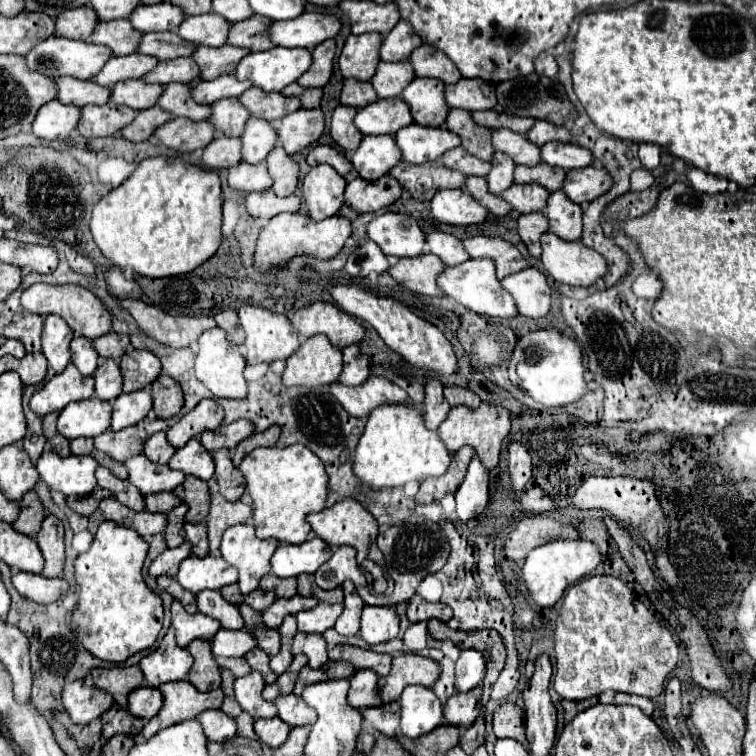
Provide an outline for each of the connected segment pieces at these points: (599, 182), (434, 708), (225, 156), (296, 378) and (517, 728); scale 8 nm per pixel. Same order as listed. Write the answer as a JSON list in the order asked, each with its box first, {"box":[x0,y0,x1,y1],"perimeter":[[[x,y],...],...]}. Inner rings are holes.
[{"box":[561,165,611,205],"perimeter":[[[599,165],[567,171],[567,177],[561,187],[567,199],[571,199],[577,205],[589,203],[591,199],[597,199],[609,189],[611,189],[611,175],[607,175],[607,171],[603,171],[603,167]]]},{"box":[401,687,443,739],"perimeter":[[[407,687],[401,697],[401,733],[417,739],[443,723],[443,707],[431,689]]]},{"box":[201,137,241,169],"perimeter":[[[215,137],[205,147],[205,151],[201,155],[201,163],[207,169],[233,167],[239,161],[241,161],[241,155],[239,155],[239,139],[231,139],[231,137]]]},{"box":[283,335,341,387],"perimeter":[[[315,335],[307,339],[295,355],[287,359],[287,367],[283,373],[283,385],[295,387],[319,387],[331,385],[341,375],[341,351],[331,347],[325,335]]]},{"box":[493,703,529,747],"perimeter":[[[515,703],[501,705],[493,715],[493,731],[497,739],[515,739],[523,747],[529,747],[525,739],[525,711]]]}]

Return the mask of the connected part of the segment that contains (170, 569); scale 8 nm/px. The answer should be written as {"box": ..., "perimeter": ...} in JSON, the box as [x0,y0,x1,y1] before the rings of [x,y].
{"box":[149,541,191,577],"perimeter":[[[185,541],[183,545],[175,547],[175,549],[165,549],[149,567],[149,575],[151,577],[161,577],[161,575],[167,575],[167,577],[175,577],[177,575],[177,569],[179,569],[179,563],[191,555],[191,545]]]}

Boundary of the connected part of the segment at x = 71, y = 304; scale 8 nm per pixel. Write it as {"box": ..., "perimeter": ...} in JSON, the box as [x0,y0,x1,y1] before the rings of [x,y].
{"box":[21,283,111,339],"perimeter":[[[37,283],[37,285],[31,285],[23,291],[21,305],[29,313],[37,313],[37,315],[43,315],[43,317],[45,315],[63,317],[77,337],[97,339],[97,337],[109,333],[109,329],[111,329],[109,311],[105,311],[99,297],[95,297],[91,291],[83,289],[81,285],[45,285],[45,283]]]}

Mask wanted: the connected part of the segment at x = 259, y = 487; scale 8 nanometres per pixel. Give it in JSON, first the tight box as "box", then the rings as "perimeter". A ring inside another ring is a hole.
{"box":[239,445,327,545],"perimeter":[[[303,445],[291,447],[259,447],[251,451],[239,465],[245,477],[245,491],[253,499],[253,525],[257,539],[277,539],[279,543],[299,545],[307,539],[311,527],[305,517],[311,511],[325,509],[327,473],[321,459]]]}

